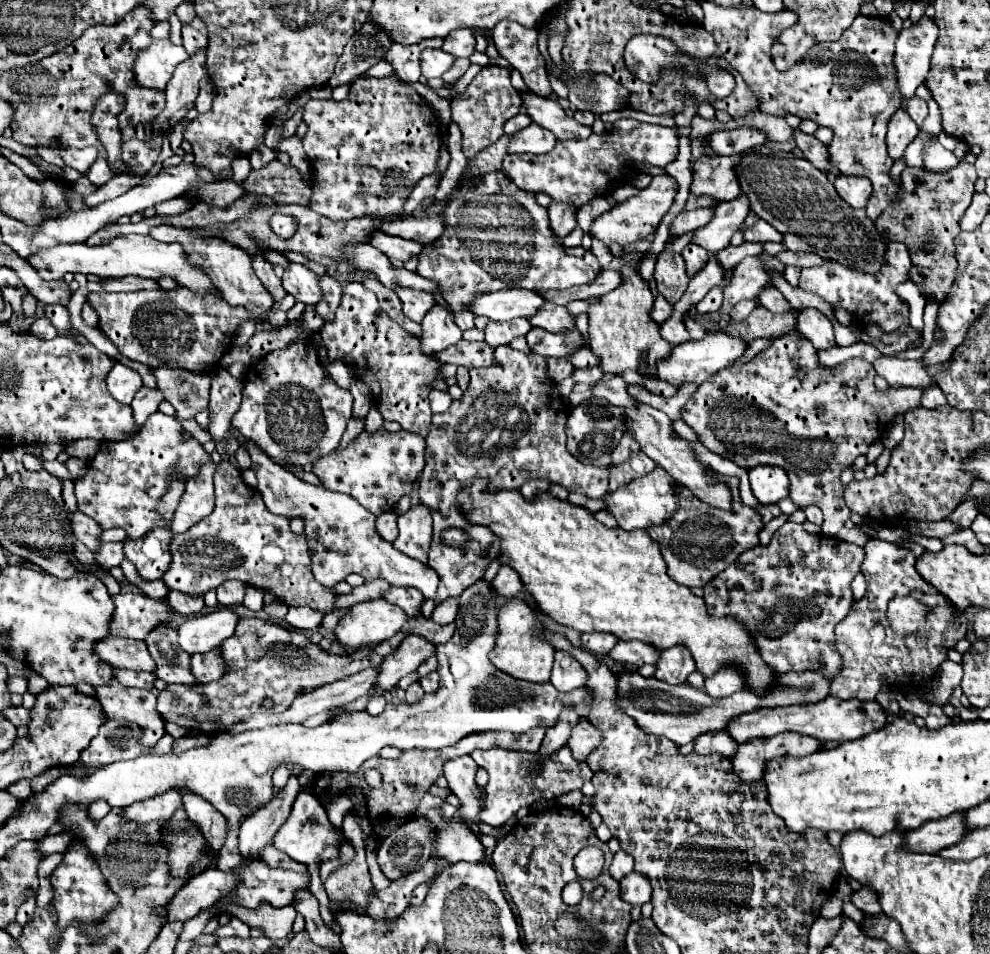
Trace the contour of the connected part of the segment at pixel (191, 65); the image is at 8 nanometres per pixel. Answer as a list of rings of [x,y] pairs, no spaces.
[[[198,51],[184,61],[184,65],[176,67],[172,81],[166,85],[166,109],[154,121],[154,129],[168,129],[168,121],[172,113],[190,105],[198,97],[198,83],[206,75],[206,51]]]

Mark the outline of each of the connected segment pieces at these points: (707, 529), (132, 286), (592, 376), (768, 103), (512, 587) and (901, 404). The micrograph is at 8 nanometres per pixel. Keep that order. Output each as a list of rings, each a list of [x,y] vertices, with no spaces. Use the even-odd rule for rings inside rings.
[[[720,475],[720,479],[724,479],[726,485],[734,485],[734,507],[730,511],[704,505],[698,497],[694,497],[690,503],[684,501],[680,505],[672,521],[646,529],[646,533],[660,545],[662,557],[668,563],[668,575],[680,585],[704,587],[708,581],[712,581],[712,577],[716,577],[716,573],[724,571],[732,561],[736,561],[736,557],[760,545],[758,533],[762,531],[764,523],[760,521],[760,513],[756,513],[756,509],[742,503],[738,491],[740,479],[728,475]]]
[[[120,277],[120,279],[104,279],[102,281],[106,291],[140,291],[140,289],[158,289],[158,283],[154,279],[144,277]]]
[[[596,365],[596,367],[586,367],[586,369],[578,369],[572,377],[574,377],[574,381],[578,381],[578,383],[592,385],[592,383],[596,383],[596,381],[602,379],[602,371],[600,371],[598,365]]]
[[[704,1],[702,9],[702,27],[712,33],[718,45],[714,57],[724,57],[728,61],[728,69],[742,75],[746,85],[756,93],[756,99],[760,99],[758,109],[762,113],[780,117],[794,113],[800,119],[812,119],[814,123],[834,131],[834,139],[828,145],[830,161],[844,175],[868,177],[872,181],[874,191],[866,213],[872,221],[876,221],[878,215],[896,201],[896,193],[900,191],[900,185],[888,175],[894,161],[890,159],[884,141],[888,121],[902,105],[896,87],[896,69],[892,63],[898,33],[890,21],[858,15],[840,41],[814,45],[792,69],[778,71],[772,63],[770,49],[780,33],[798,21],[796,13],[788,9],[782,9],[780,13],[762,13],[748,5],[726,9],[710,1]],[[848,49],[854,53],[846,53],[846,83],[838,83],[834,69],[842,65],[844,51]]]
[[[500,567],[498,575],[492,581],[492,587],[496,589],[496,595],[502,597],[516,597],[522,591],[522,581],[518,573],[514,573],[510,567]]]
[[[788,333],[788,335],[780,337],[780,339],[776,339],[768,349],[764,349],[762,353],[758,353],[750,363],[730,365],[728,369],[720,369],[720,373],[714,373],[712,377],[708,377],[708,381],[704,381],[704,385],[700,385],[700,387],[696,389],[696,393],[688,399],[688,403],[686,403],[684,409],[682,409],[682,415],[686,415],[686,419],[700,419],[700,433],[708,433],[708,449],[710,449],[712,453],[722,455],[724,459],[736,461],[736,463],[738,463],[740,467],[744,467],[746,471],[752,469],[752,467],[756,467],[756,465],[762,465],[762,463],[782,465],[782,469],[786,469],[786,471],[792,475],[792,477],[790,477],[790,481],[792,481],[792,497],[790,497],[790,499],[792,499],[800,509],[808,507],[808,505],[818,505],[818,507],[822,509],[822,513],[824,513],[822,533],[824,533],[824,535],[836,535],[836,533],[842,529],[842,525],[850,519],[850,509],[844,505],[844,497],[842,497],[842,491],[844,491],[844,489],[842,489],[842,483],[840,483],[840,473],[842,473],[846,467],[854,465],[856,457],[866,455],[866,453],[868,453],[868,447],[870,447],[872,443],[876,443],[876,441],[882,439],[884,431],[892,425],[892,421],[894,421],[898,415],[904,415],[908,409],[920,407],[920,397],[922,397],[922,393],[924,393],[924,389],[916,389],[916,387],[904,387],[904,389],[894,389],[894,387],[890,387],[890,389],[884,391],[884,393],[882,393],[882,391],[876,391],[876,387],[874,387],[874,375],[876,375],[876,373],[874,373],[874,367],[872,367],[866,359],[858,359],[858,357],[848,359],[848,361],[836,365],[836,367],[822,367],[822,365],[818,363],[816,349],[812,347],[812,343],[810,343],[808,339],[804,339],[802,335],[798,335],[798,333]]]

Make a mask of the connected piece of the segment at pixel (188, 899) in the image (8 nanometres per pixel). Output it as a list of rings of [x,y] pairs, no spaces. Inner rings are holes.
[[[252,861],[252,865],[244,865],[244,869],[228,869],[220,871],[218,867],[206,869],[202,875],[188,881],[168,905],[168,921],[188,921],[196,917],[200,911],[210,909],[216,901],[222,899],[236,899],[238,905],[246,909],[256,909],[260,903],[268,903],[272,907],[286,907],[294,905],[294,893],[300,889],[310,889],[310,875],[296,873],[286,869],[272,869],[264,861]]]

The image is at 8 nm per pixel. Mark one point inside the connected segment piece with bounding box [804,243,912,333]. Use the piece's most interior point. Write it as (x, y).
(868, 297)

